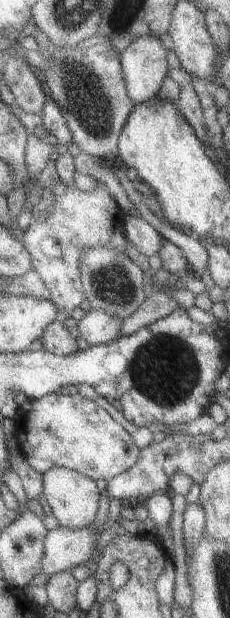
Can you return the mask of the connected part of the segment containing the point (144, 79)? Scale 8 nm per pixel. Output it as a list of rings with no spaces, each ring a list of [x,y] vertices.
[[[147,35],[141,36],[141,39],[122,54],[121,64],[123,64],[123,72],[125,72],[127,92],[129,92],[135,106],[141,106],[149,100],[160,98],[159,94],[169,78],[169,51],[161,42],[161,38]]]

